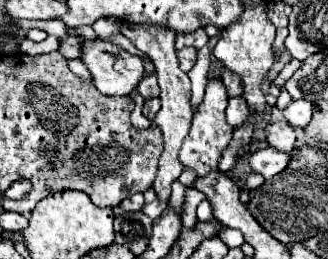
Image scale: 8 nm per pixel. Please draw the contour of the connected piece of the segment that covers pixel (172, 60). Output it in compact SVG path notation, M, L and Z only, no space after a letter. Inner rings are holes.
M120 26L120 32L138 48L142 50L146 56L152 58L152 62L156 64L156 76L158 76L158 84L160 84L160 100L162 100L162 108L154 118L154 124L162 130L164 134L164 152L160 156L158 162L158 176L154 180L154 190L158 196L158 202L166 204L170 200L170 186L172 182L180 176L182 172L182 164L178 160L178 152L182 148L182 142L186 138L186 134L190 132L190 120L192 120L192 108L190 108L190 78L186 72L182 72L180 62L178 62L178 52L174 46L174 38L176 34L170 34L170 30L150 30L146 26Z

